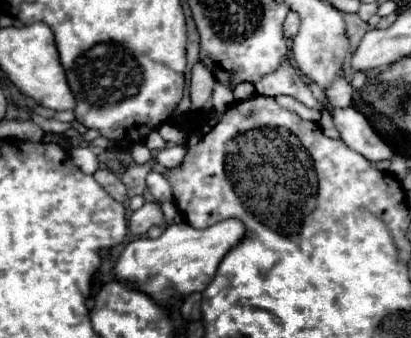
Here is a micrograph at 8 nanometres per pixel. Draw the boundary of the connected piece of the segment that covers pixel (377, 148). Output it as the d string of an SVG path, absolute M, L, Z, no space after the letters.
M355 107L335 109L333 121L341 133L341 141L353 151L361 153L365 159L383 161L393 157L391 147L375 133L369 119L359 109Z

